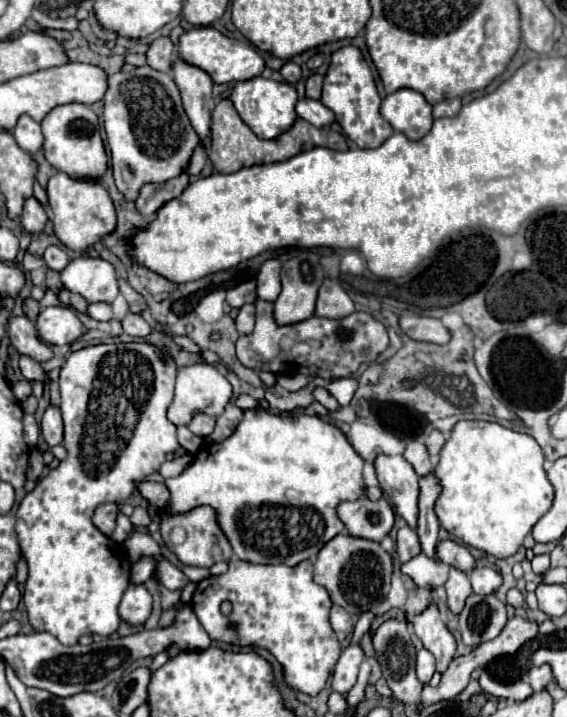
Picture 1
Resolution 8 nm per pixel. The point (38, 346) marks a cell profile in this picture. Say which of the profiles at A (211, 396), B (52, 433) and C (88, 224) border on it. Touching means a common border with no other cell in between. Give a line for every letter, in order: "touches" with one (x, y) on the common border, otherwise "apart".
A: apart
B: apart
C: apart

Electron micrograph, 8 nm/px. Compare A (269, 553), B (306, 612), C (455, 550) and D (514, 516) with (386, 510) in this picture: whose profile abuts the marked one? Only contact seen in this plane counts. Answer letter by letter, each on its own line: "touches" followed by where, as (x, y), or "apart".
A: touches (338, 506)
B: apart
C: apart
D: apart

